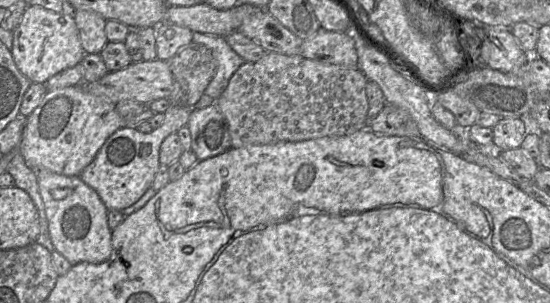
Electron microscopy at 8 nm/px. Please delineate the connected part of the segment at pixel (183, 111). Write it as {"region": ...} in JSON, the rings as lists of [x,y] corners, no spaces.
{"region":[[[171,105],[165,112],[160,127],[152,132],[142,133],[135,128],[124,127],[115,131],[103,144],[93,161],[82,171],[80,178],[94,189],[107,210],[123,210],[136,201],[152,187],[158,172],[160,147],[164,139],[186,126],[194,107]]]}

